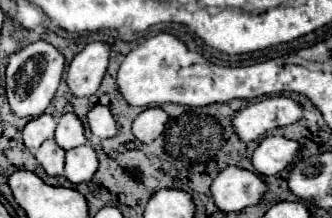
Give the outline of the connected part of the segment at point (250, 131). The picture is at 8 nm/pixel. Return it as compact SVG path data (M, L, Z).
M270 96L240 110L232 120L240 140L252 142L268 130L294 124L302 118L304 108L286 96Z

